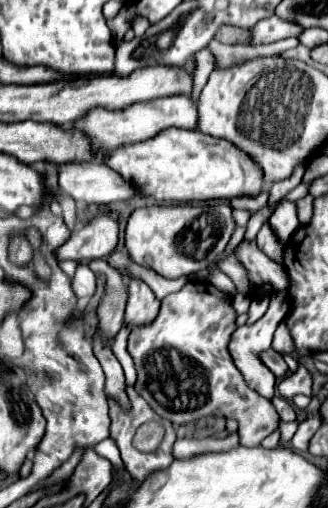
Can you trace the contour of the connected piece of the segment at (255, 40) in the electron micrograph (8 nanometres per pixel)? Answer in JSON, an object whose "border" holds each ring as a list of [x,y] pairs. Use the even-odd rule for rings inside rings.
{"border":[[[271,16],[261,20],[253,30],[251,30],[251,44],[269,44],[269,42],[277,42],[289,36],[299,36],[303,32],[301,26],[297,26],[295,22],[285,22],[283,18]]]}

